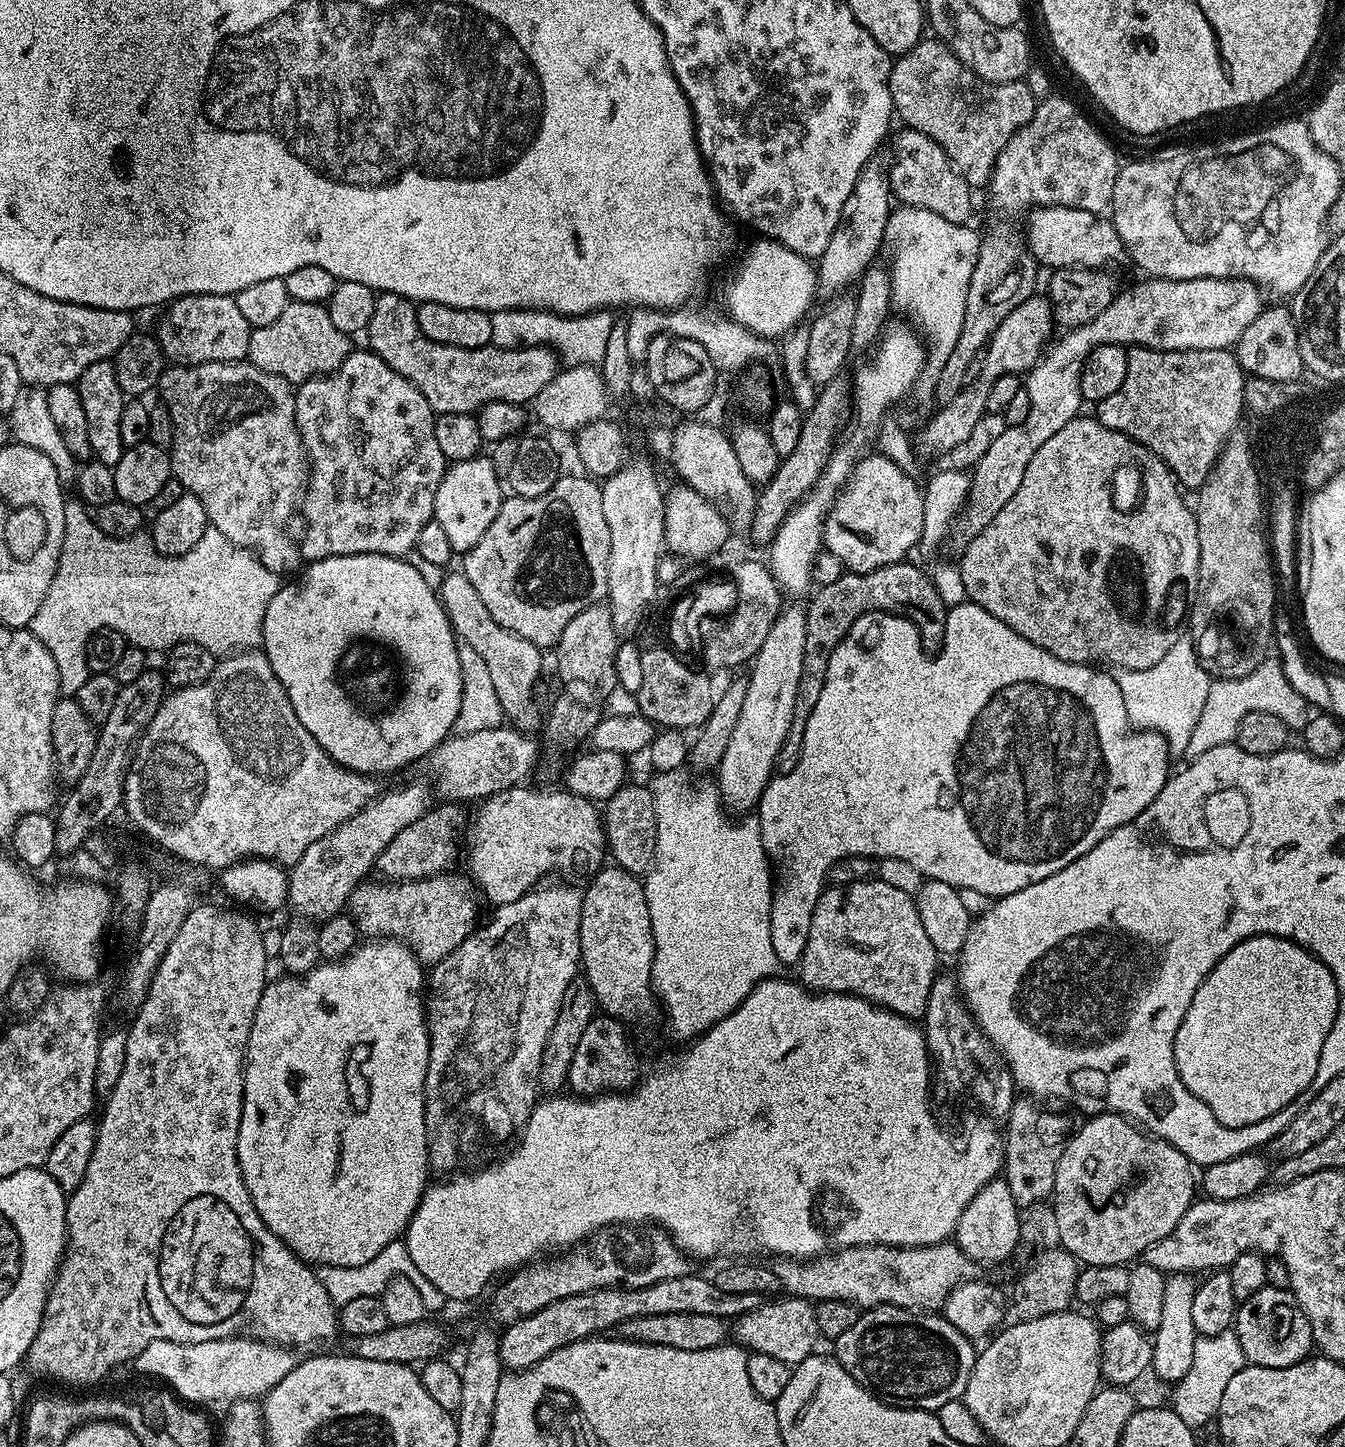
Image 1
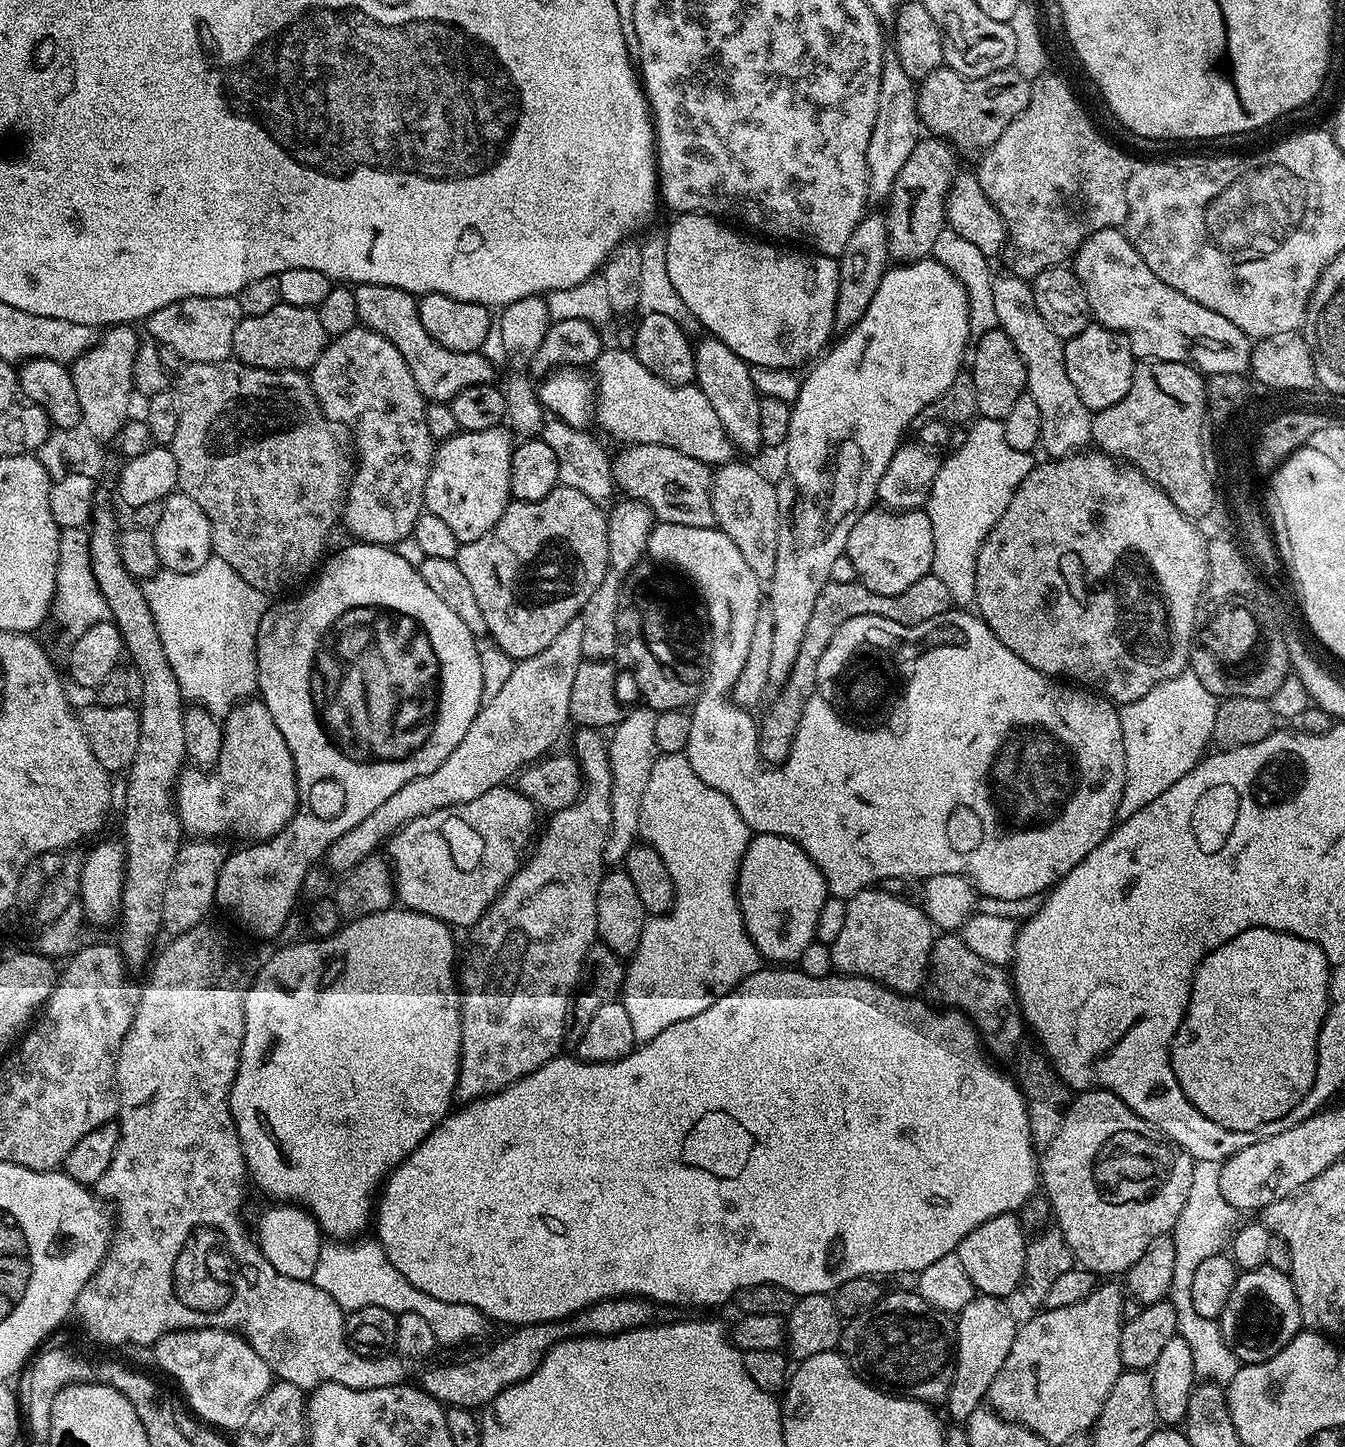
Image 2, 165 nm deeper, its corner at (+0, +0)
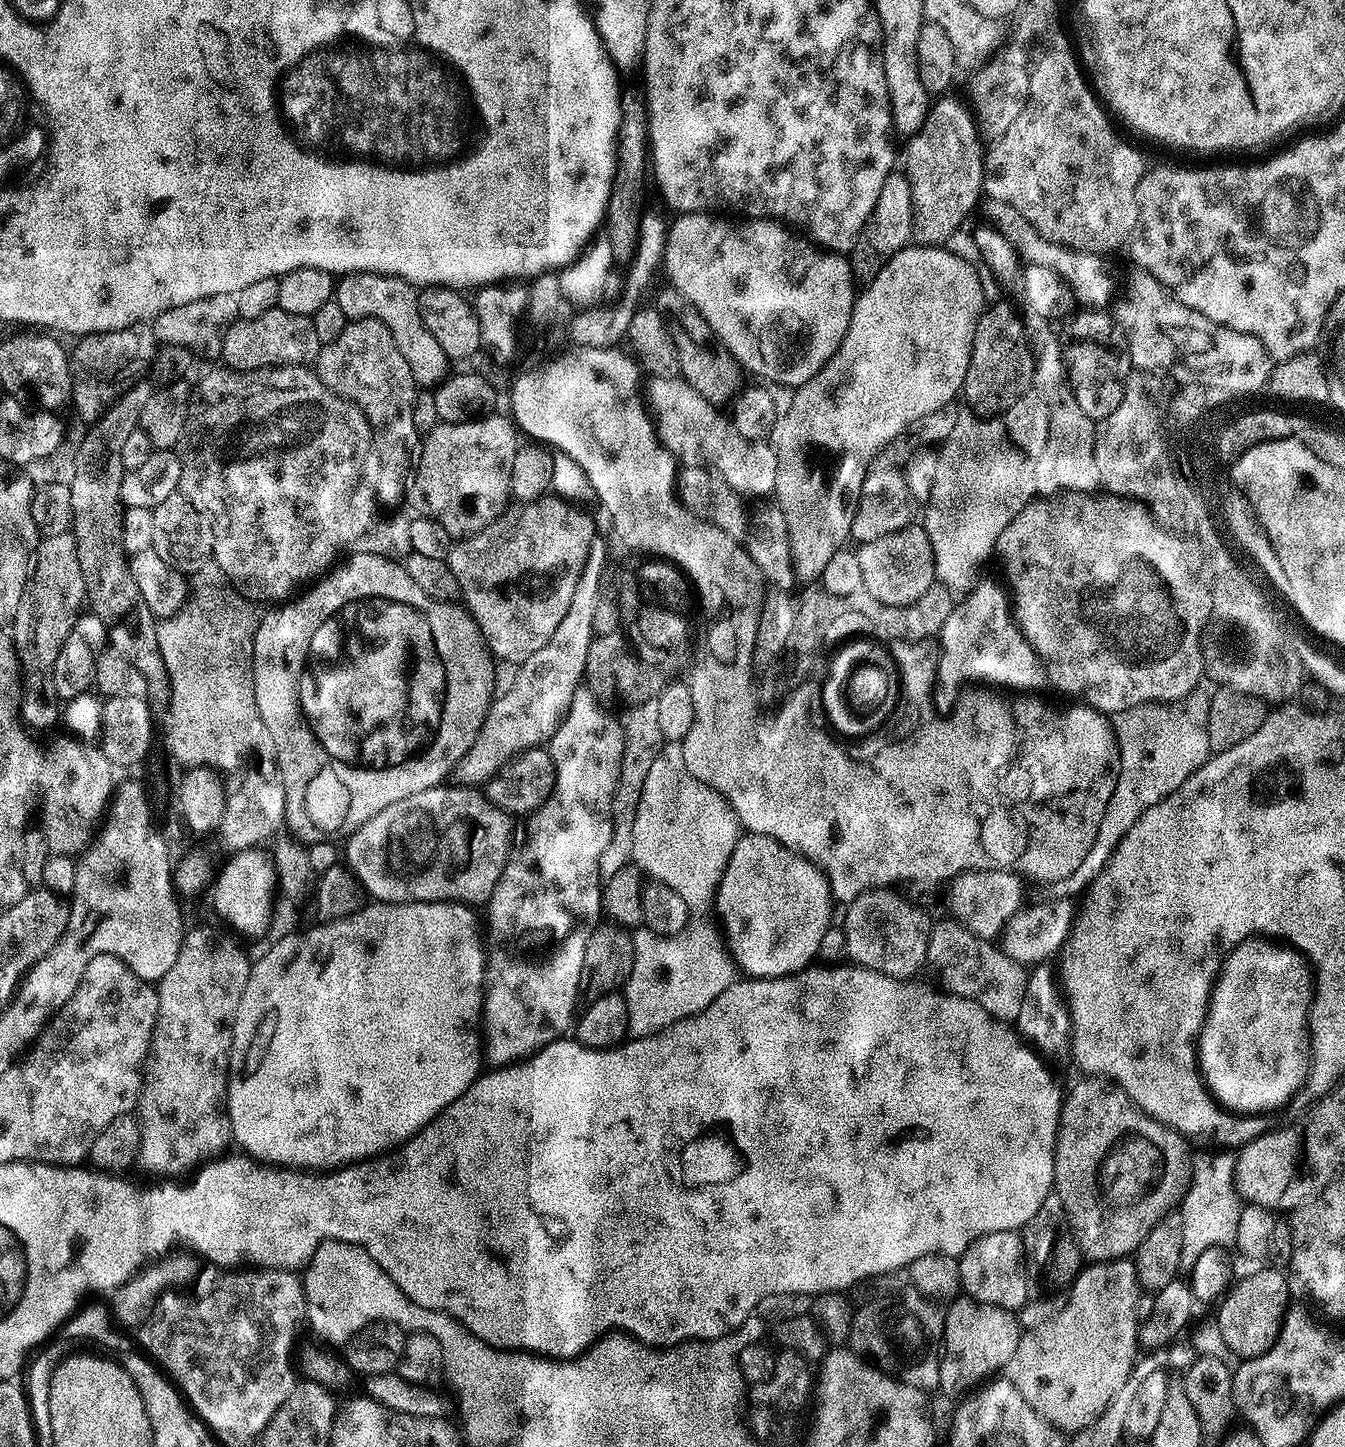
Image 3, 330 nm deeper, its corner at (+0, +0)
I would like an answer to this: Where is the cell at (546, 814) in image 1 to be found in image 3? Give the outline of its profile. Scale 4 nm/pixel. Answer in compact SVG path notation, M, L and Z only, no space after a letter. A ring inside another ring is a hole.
M437 786L410 794L410 798L402 798L402 802L386 806L386 810L367 820L357 832L347 837L347 867L373 901L381 904L412 904L416 900L424 900L427 904L451 902L469 906L487 905L514 848L513 817L489 802L487 795L475 787L448 787Z

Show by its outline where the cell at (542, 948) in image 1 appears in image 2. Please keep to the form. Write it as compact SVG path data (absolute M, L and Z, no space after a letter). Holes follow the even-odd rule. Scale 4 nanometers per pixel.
M580 728L577 733L572 744L576 747L574 755L580 764L580 773L584 775L584 791L573 804L566 806L561 812L551 813L549 820L552 821L545 828L543 825L542 831L535 841L534 851L521 863L520 869L508 879L508 885L504 887L503 892L496 897L496 901L482 913L480 921L472 925L467 933L467 936L469 935L468 949L465 952L463 949L462 959L458 964L462 1046L460 1047L460 1073L456 1083L456 1096L459 1099L462 1098L461 1101L464 1102L478 1100L482 1096L495 1096L497 1092L507 1090L515 1080L520 1080L526 1074L538 1070L547 1060L552 1060L563 1049L560 1047L566 1044L566 1025L570 1019L570 1001L574 995L574 989L580 984L580 971L584 965L586 954L598 940L596 934L596 899L598 898L598 886L606 871L604 843L608 840L608 829L612 827L612 819L610 818L612 771L608 757L608 740L605 737L600 737L603 735L595 728Z

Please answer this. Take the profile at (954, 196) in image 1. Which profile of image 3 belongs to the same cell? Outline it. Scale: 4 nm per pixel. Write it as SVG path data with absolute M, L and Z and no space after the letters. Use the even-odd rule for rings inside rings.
M988 200L985 205L987 223L1000 231L1002 238L1006 238L1010 246L1014 246L1025 265L1047 266L1048 269L1054 270L1054 274L1058 274L1071 286L1072 296L1076 299L1077 305L1088 310L1104 310L1109 307L1107 304L1112 296L1112 276L1097 253L1076 252L1072 248L1064 248L1061 244L1042 238L1042 234L1038 234L1038 230L1034 230L1034 226L1026 222L1026 217L1007 202Z

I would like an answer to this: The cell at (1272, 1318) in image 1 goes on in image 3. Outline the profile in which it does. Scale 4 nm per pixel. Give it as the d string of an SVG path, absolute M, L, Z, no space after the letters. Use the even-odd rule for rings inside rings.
M1260 1266L1257 1272L1235 1281L1219 1301L1214 1323L1222 1330L1222 1338L1230 1350L1241 1358L1266 1354L1274 1346L1290 1307L1288 1276L1279 1268Z

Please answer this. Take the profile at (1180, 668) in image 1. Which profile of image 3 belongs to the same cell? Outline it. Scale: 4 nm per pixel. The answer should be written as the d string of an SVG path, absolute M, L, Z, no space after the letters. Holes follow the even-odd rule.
M1200 683L1181 700L1166 704L1139 704L1130 710L1111 713L1112 732L1120 751L1120 773L1118 786L1110 794L1106 814L1098 825L1098 838L1094 846L1070 878L1053 880L1047 885L1048 896L1053 900L1076 898L1087 889L1092 879L1104 869L1113 850L1120 845L1121 838L1160 800L1166 799L1186 778L1190 778L1208 760L1212 747L1208 741L1208 715L1213 689L1207 683Z

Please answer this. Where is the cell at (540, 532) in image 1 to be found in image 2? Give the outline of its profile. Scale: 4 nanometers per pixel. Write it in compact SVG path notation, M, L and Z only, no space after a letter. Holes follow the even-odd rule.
M557 486L553 492L546 494L546 498L542 498L538 502L526 502L525 500L509 502L502 518L498 518L498 522L489 532L482 534L482 538L478 538L474 542L461 544L455 562L458 570L462 570L462 575L470 582L470 590L474 590L474 599L478 601L478 607L482 609L482 618L486 618L491 643L507 654L512 661L519 662L526 658L534 658L534 654L542 654L542 650L546 650L546 646L550 646L550 642L554 642L554 638L558 638L558 634L562 634L562 630L566 630L566 626L579 617L590 598L590 594L594 594L594 590L598 590L602 578L610 570L608 516L603 507L591 501L586 494L582 494L582 491Z

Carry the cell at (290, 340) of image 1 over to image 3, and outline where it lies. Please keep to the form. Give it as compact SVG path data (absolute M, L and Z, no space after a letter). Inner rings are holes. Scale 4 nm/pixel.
M277 306L258 318L235 320L230 330L226 330L220 355L233 372L257 372L259 368L311 365L321 347L311 316L290 314Z

